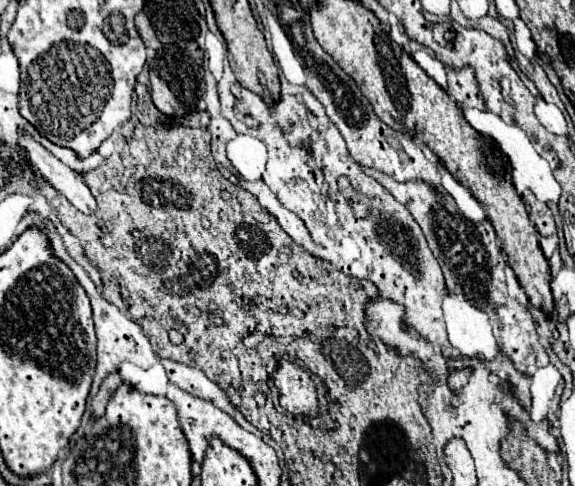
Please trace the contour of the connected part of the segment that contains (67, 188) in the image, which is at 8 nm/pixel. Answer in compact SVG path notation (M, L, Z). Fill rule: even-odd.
M23 132L19 134L21 134L19 142L25 146L33 168L77 210L81 210L83 214L95 214L97 202L91 190L87 188L87 184L83 182L83 178L77 172L73 172L69 166L65 166L61 160L57 160L51 152L47 152L41 144L37 144L33 138L25 136Z

